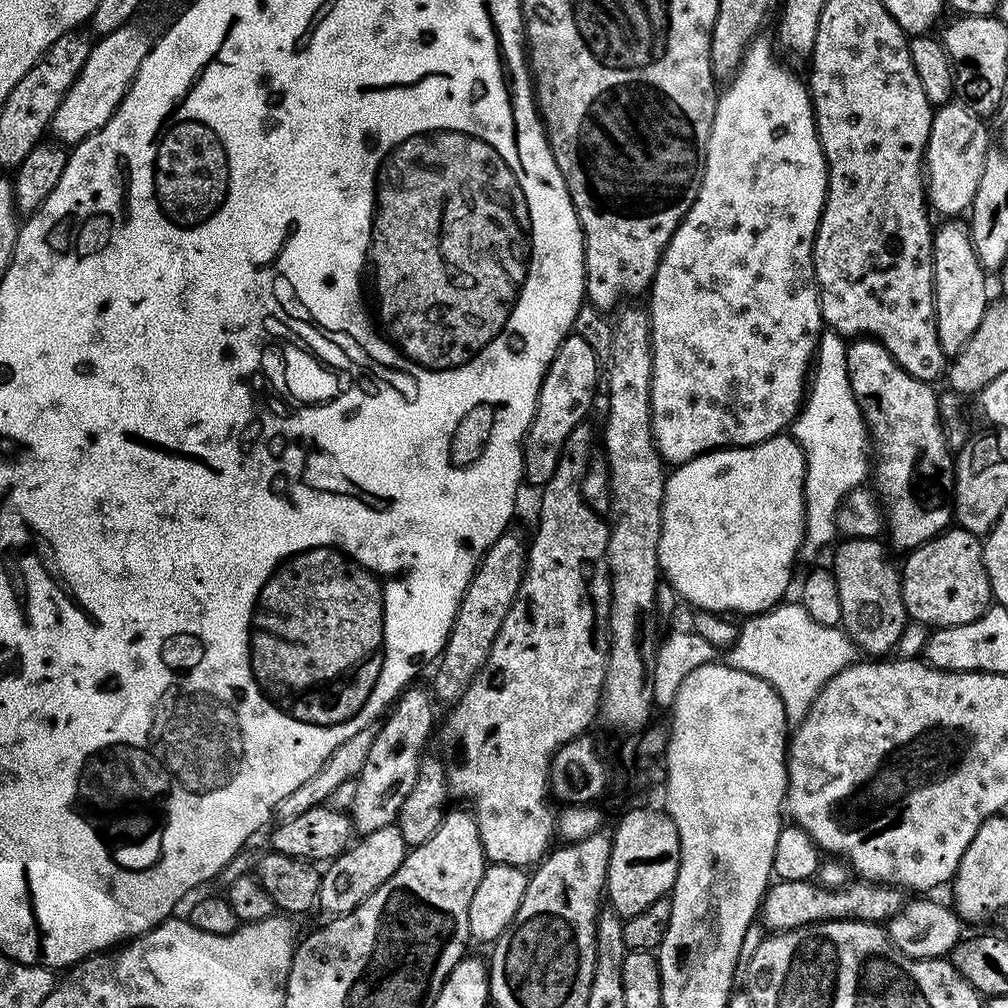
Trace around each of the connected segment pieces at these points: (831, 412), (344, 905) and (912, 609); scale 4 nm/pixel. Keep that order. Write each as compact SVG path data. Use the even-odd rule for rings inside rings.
M831 330L821 335L816 359L810 369L806 399L790 428L794 440L796 435L800 443L797 444L799 451L804 453L804 539L807 551L809 548L812 552L837 539L836 515L840 504L870 476L870 452L864 449L864 440L866 444L869 439L868 428L850 386L847 353L845 337Z
M396 824L382 826L382 830L360 836L321 871L316 899L319 911L328 912L329 917L334 917L354 910L366 898L370 898L370 894L374 894L374 890L378 890L378 886L382 886L382 882L386 882L386 878L390 878L398 866L402 866L409 851L410 847Z
M952 526L933 540L927 540L921 548L911 549L907 556L908 561L902 564L900 585L904 605L913 621L933 629L962 626L977 620L993 603L981 537Z

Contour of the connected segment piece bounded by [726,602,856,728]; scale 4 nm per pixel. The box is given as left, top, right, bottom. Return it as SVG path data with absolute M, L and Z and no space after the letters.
M788 603L749 615L747 621L741 623L732 647L727 649L726 662L732 668L762 678L775 688L782 698L789 725L795 728L808 716L822 686L855 661L856 647L841 627L823 626L815 622L800 603Z

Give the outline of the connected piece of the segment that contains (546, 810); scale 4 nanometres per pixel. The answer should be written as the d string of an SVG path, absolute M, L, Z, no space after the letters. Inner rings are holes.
M585 422L576 427L564 448L564 454L558 464L558 470L554 472L554 478L550 478L550 482L543 485L544 497L540 500L540 525L536 528L536 537L530 540L526 575L517 591L516 600L510 606L510 610L502 622L500 637L492 643L484 669L468 683L462 698L451 705L452 713L449 714L448 721L444 724L444 744L448 748L452 748L452 757L447 757L446 760L448 790L455 798L457 796L460 800L472 800L470 811L476 818L480 845L484 847L484 859L488 864L509 864L515 868L527 869L544 859L550 848L548 843L554 840L557 820L557 813L554 809L552 810L553 801L550 799L548 783L548 771L552 769L552 760L556 757L556 751L563 744L570 742L576 736L585 735L591 729L588 727L591 726L592 719L594 721L597 719L600 710L600 695L604 689L606 666L608 665L608 619L612 601L612 574L608 566L609 525L601 513L595 512L584 501L584 479L588 473L588 466L594 459L592 443L595 440L597 443L598 440L597 429L595 432L590 425L591 423Z

